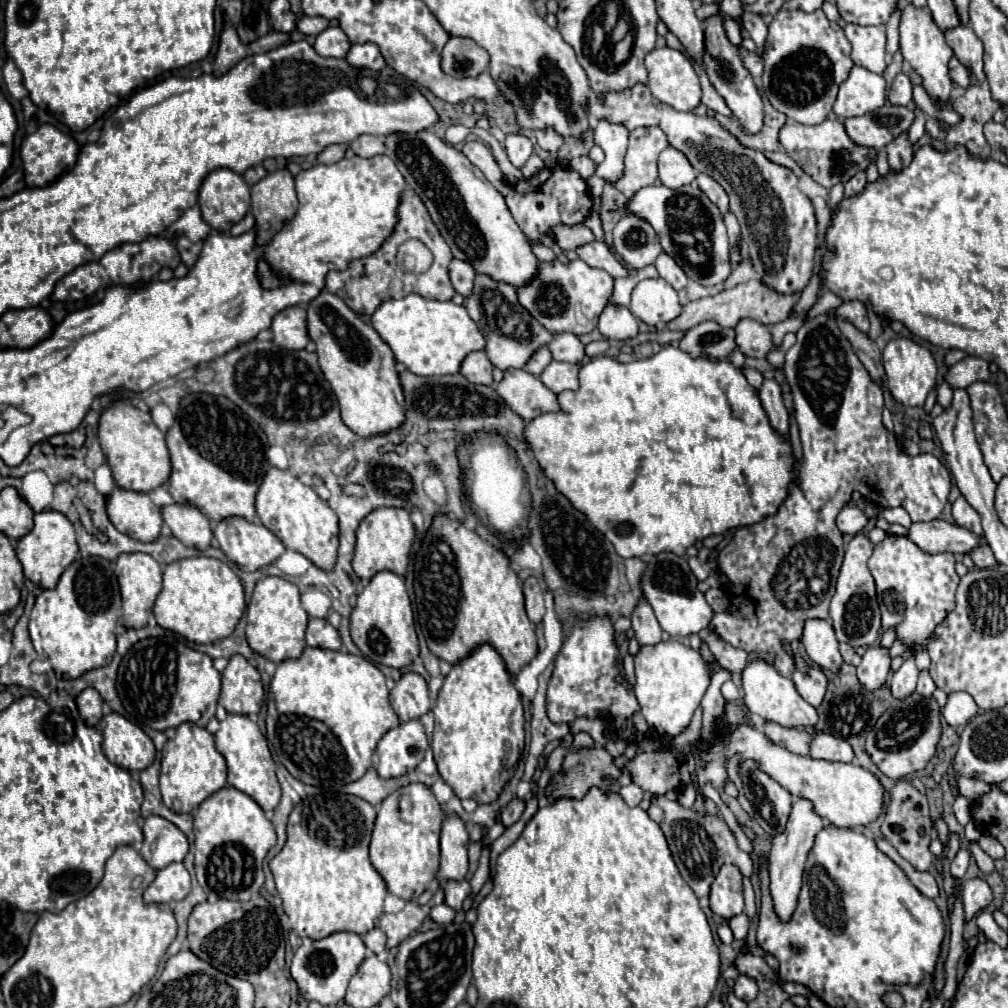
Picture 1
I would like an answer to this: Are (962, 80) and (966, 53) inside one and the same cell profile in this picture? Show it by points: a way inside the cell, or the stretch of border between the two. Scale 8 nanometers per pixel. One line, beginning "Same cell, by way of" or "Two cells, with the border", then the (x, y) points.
Two cells, with the border (954, 56), (956, 56), (956, 58), (960, 60), (960, 62), (964, 64), (966, 68), (968, 68), (968, 70), (971, 72), (971, 79), (974, 82)

